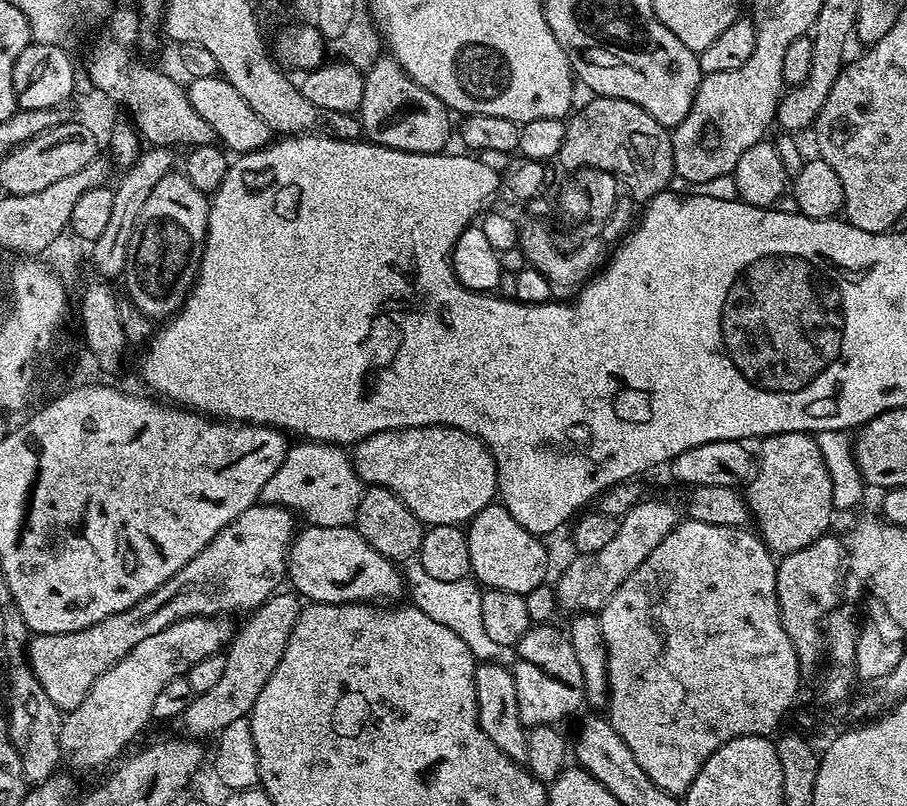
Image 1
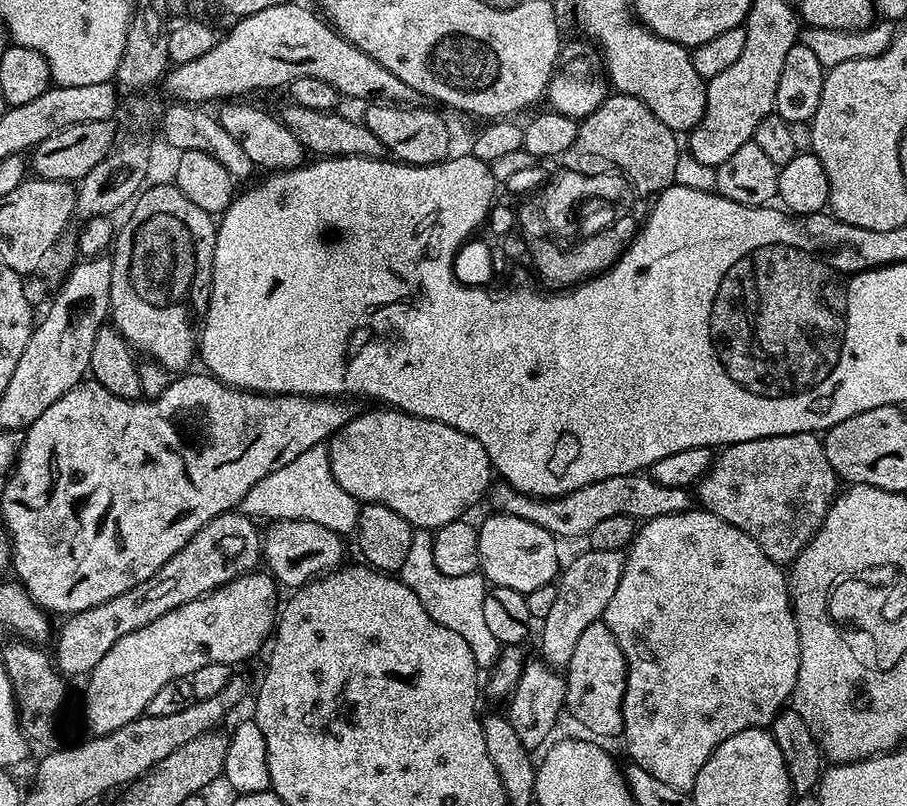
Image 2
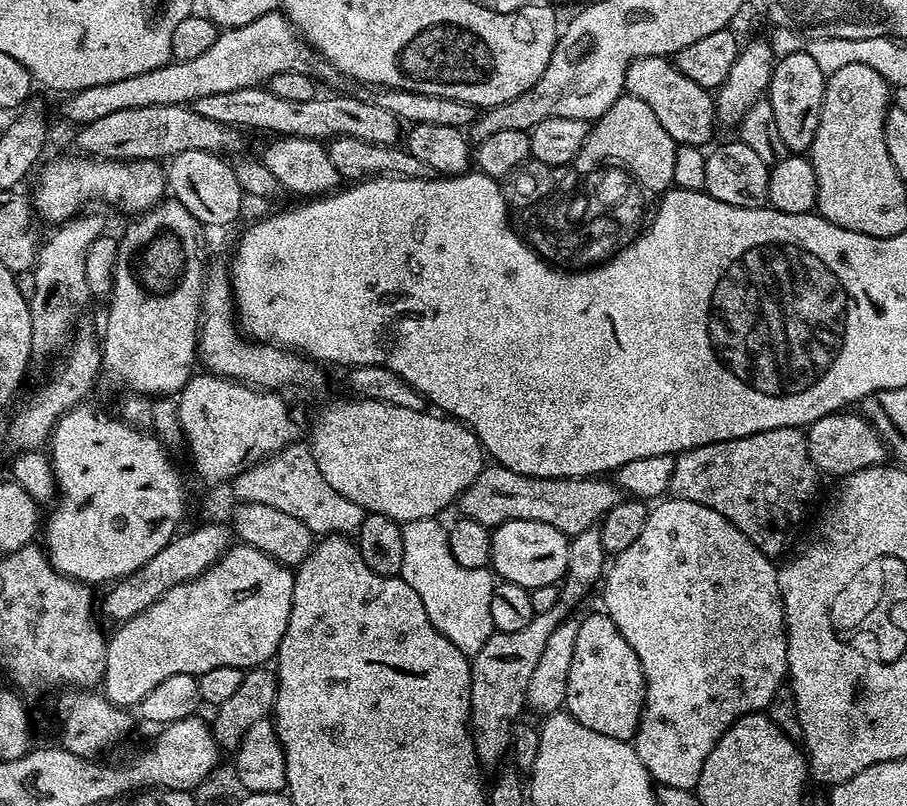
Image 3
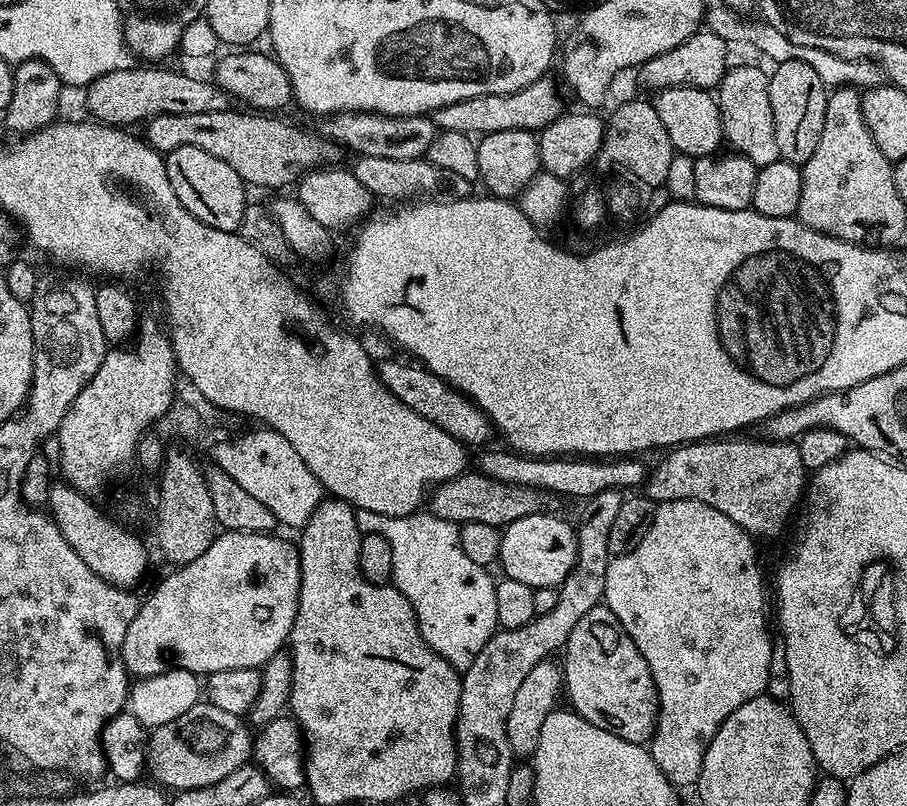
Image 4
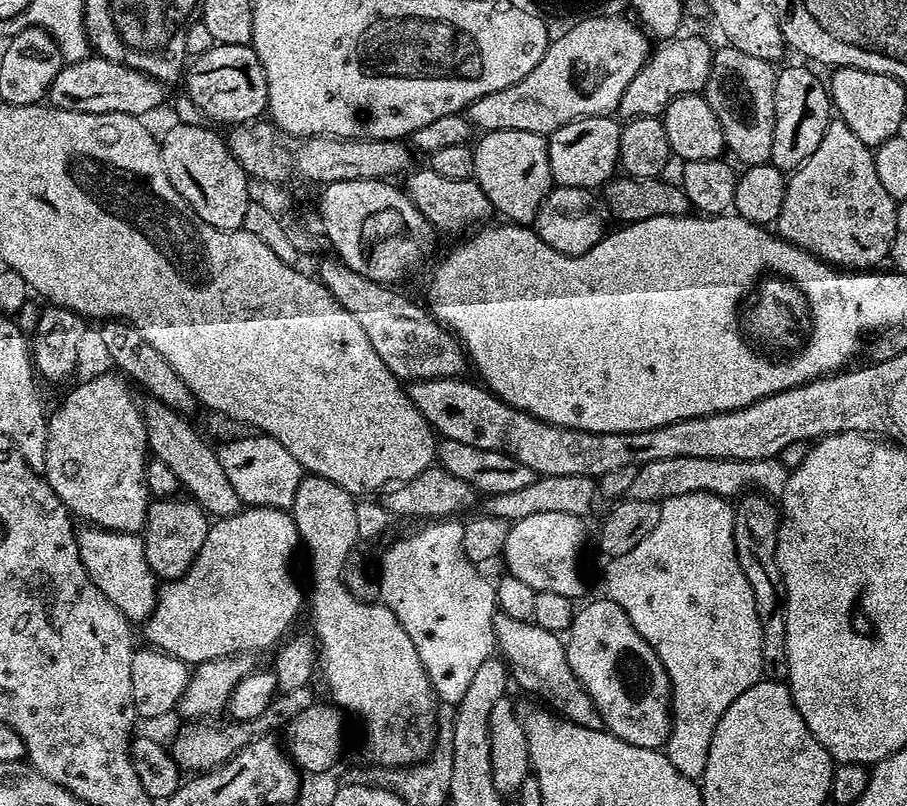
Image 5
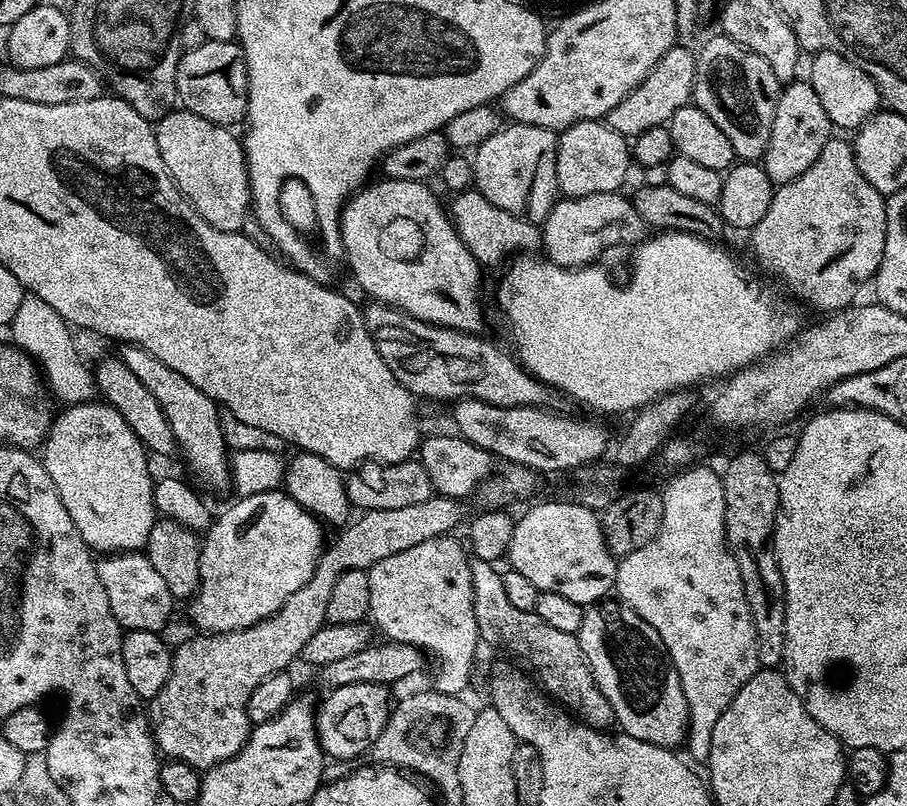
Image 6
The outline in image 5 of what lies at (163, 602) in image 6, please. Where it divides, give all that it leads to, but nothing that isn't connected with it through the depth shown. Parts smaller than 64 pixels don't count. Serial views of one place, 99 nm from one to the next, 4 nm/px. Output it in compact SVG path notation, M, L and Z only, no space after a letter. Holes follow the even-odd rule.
M84 526L79 529L76 541L82 566L86 566L86 574L90 574L94 586L118 606L129 622L148 620L156 605L158 577L146 562L143 539L135 532L111 532L105 528Z

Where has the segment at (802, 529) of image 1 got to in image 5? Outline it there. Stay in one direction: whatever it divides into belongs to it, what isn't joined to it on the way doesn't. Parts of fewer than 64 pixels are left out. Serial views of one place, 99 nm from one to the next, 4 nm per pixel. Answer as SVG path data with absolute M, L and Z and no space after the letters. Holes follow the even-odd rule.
M664 458L638 466L638 475L627 490L627 497L636 501L663 503L681 494L714 492L725 498L734 498L749 488L778 496L784 491L788 470L779 459L734 460L714 458Z

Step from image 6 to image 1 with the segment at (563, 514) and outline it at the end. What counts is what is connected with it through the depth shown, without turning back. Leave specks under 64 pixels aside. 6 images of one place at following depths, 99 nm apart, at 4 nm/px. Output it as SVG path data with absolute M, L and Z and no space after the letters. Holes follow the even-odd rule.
M493 502L483 508L480 513L467 525L468 545L470 546L470 566L471 575L485 589L497 588L506 590L524 597L534 586L545 583L548 572L548 552L544 549L545 541L539 536L535 536L530 530L523 528L517 520L512 517L503 503Z

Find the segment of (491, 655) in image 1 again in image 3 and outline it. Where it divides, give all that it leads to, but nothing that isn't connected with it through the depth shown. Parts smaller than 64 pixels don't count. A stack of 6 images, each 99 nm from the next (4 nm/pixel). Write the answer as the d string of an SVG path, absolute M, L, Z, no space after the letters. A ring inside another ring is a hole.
M432 517L403 523L402 570L399 577L417 591L431 624L473 658L495 631L490 618L490 599L496 582L488 568L468 568L454 561L447 527L440 522Z

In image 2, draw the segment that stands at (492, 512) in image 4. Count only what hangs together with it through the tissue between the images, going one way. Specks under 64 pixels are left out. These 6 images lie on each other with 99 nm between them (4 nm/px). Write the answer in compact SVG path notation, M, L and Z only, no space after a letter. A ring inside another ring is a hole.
M638 472L618 474L614 478L602 478L602 482L590 482L570 494L550 500L541 500L539 496L527 496L514 490L514 486L503 482L491 485L490 500L491 496L493 513L526 518L526 522L534 522L553 536L557 538L565 536L568 540L576 540L579 536L580 539L587 538L590 530L594 530L594 526L598 526L598 522L602 522L605 518L628 516L631 520L643 522L666 514L689 511L694 504L694 496L689 489L662 486L654 482L651 475Z

